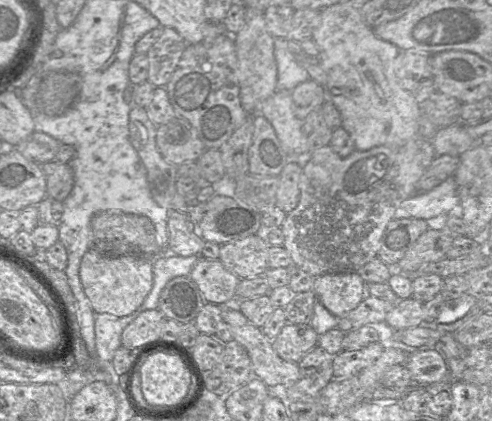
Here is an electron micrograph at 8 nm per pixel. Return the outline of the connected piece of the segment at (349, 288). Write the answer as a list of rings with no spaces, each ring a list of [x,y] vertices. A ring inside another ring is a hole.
[[[357,272],[329,273],[314,278],[312,291],[335,317],[355,309],[367,294],[367,283]]]

